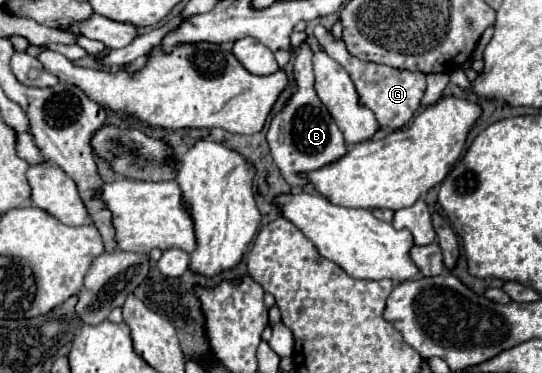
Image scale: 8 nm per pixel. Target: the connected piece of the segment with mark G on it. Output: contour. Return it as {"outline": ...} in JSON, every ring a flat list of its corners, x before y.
{"outline":[[323,25,315,27,315,37,317,41,323,45,323,49,327,51,327,55,331,59,335,59,353,79,357,95,359,95,359,103,367,109,373,111,379,129,385,131,397,131,401,127,405,127,409,123,409,119,415,115,415,111,421,105,421,99,425,95,425,75,417,73,417,71,399,71,387,65,377,65,377,63,365,63,355,59,347,47,343,39,335,39,331,31,327,31]]}

